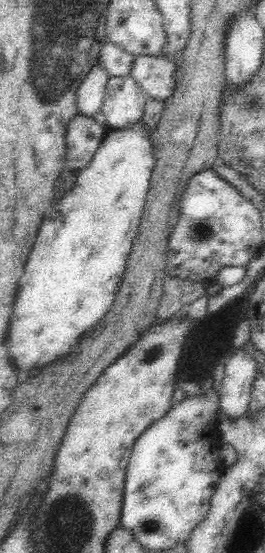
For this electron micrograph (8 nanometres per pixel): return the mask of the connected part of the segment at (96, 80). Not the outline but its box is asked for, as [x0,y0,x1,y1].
[76,64,109,117]

